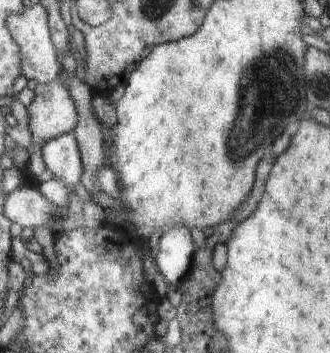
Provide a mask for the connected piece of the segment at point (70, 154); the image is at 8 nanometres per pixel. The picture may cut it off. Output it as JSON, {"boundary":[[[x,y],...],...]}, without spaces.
{"boundary":[[[73,131],[59,138],[47,140],[41,150],[43,150],[43,162],[46,162],[47,168],[59,180],[65,182],[65,186],[75,187],[79,178],[83,178],[83,174],[86,173]]]}

